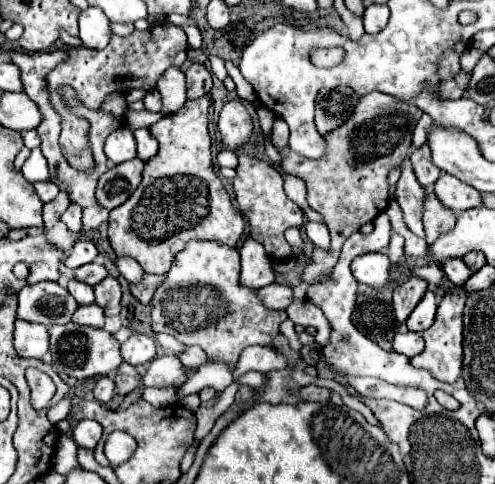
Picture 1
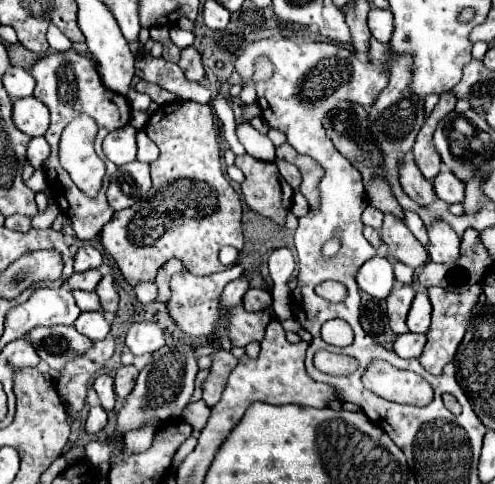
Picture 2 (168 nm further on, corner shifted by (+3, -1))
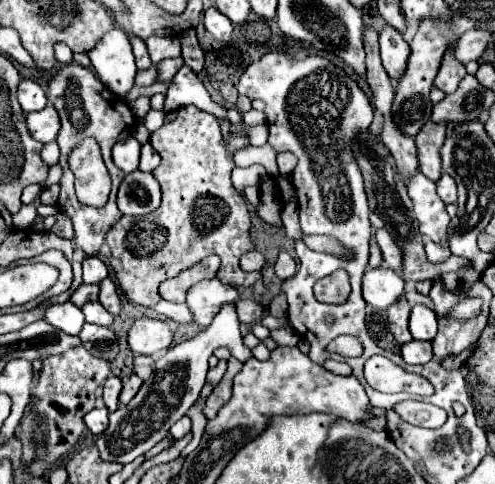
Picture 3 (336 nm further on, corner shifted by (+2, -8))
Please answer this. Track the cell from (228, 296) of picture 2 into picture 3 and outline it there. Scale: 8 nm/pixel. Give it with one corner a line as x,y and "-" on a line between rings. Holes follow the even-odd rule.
232,302
224,304
220,312
214,316
212,324
206,330
202,330
196,338
166,350
166,354
162,354
156,360
154,374
140,386
138,394
128,402
128,406
120,406
114,414
110,414
110,426
96,440
100,458
106,462
128,464
140,454
146,454
154,444
158,444
164,438
164,434
172,428
172,424
186,416
190,406
198,400
198,394
206,382
208,358
216,348
222,346
230,348
230,354
240,362
252,358
252,352
242,344
240,320

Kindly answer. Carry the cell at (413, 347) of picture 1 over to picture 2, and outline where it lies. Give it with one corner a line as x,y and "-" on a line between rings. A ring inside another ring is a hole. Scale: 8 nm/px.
417,333
399,335
395,341
395,353
403,359
419,357
423,353
423,347
425,347
425,335
417,335

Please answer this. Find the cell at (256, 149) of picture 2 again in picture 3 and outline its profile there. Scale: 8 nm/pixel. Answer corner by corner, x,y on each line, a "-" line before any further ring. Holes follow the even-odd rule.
182,66
176,72
172,86
166,92
164,110
168,112
168,110
174,110
174,108
180,108
180,106
186,106
186,104
194,104
200,110
208,110
208,112
216,114
220,120
226,120
226,108
212,102
208,90
198,80
198,76
188,66

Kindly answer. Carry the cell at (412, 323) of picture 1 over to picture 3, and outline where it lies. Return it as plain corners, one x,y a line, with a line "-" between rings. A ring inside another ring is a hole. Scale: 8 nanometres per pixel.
416,304
410,314
410,334
416,340
432,340
436,336
436,330
436,314
428,306

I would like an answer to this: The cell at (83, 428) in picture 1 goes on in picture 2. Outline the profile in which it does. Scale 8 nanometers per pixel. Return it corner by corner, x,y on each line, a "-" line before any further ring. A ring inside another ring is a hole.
101,405
91,407
87,423
85,423
85,431
87,433
99,433
105,425
107,425
107,413
105,413
105,409

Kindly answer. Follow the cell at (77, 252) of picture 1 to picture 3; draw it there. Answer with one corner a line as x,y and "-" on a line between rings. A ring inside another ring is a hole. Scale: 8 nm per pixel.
86,256
82,262
84,268
84,282
86,284
100,284
104,278
108,278
106,264
96,256

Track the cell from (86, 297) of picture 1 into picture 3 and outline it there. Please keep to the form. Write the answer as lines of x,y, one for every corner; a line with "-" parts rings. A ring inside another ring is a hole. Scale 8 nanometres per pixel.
88,302
88,304
84,304
82,312
86,316
86,322
100,324
100,326
110,326
112,324
112,314
106,312
100,302

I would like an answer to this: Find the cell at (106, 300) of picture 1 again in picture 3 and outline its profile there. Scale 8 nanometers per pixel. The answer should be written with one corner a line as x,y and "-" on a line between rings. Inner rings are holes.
106,278
102,284
100,284
100,304
110,312
110,314
118,314
120,312
120,298
116,294
116,286
110,278

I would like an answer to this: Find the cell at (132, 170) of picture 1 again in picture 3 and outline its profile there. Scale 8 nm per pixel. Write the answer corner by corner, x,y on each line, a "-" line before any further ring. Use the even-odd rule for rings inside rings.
134,170
126,174
118,190
118,210
122,214
140,216
156,210
160,204
160,186
152,174

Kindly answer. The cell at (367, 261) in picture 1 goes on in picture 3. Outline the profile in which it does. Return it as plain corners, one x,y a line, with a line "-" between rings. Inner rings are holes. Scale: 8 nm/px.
370,268
362,278
364,300
380,310
386,310
404,294
404,280
388,268

